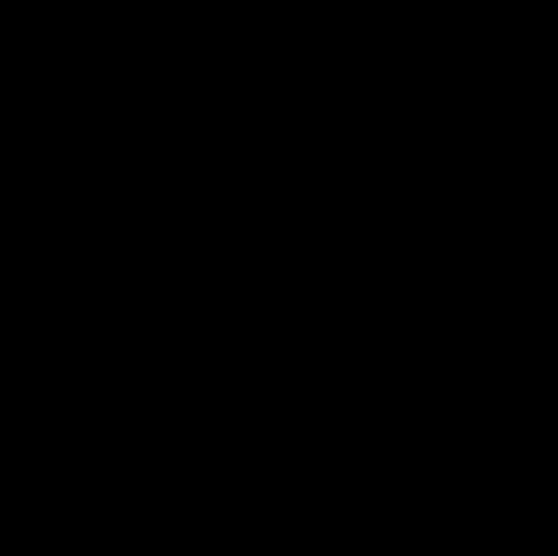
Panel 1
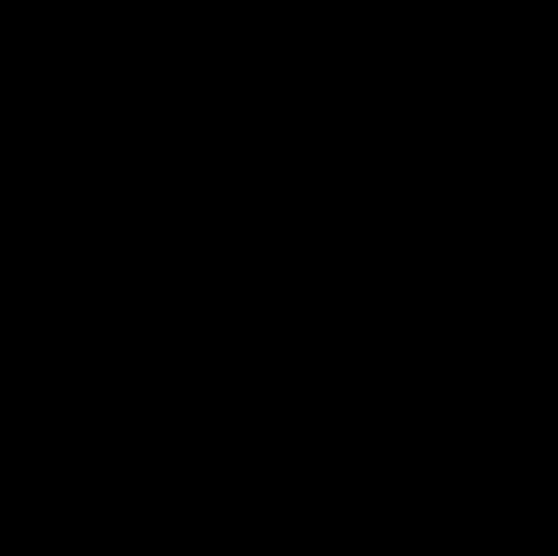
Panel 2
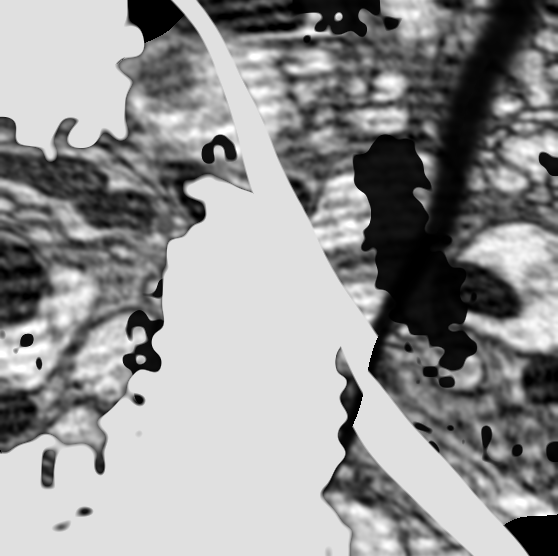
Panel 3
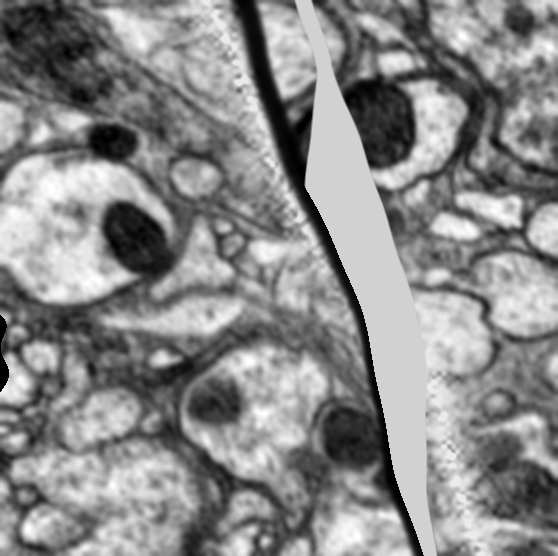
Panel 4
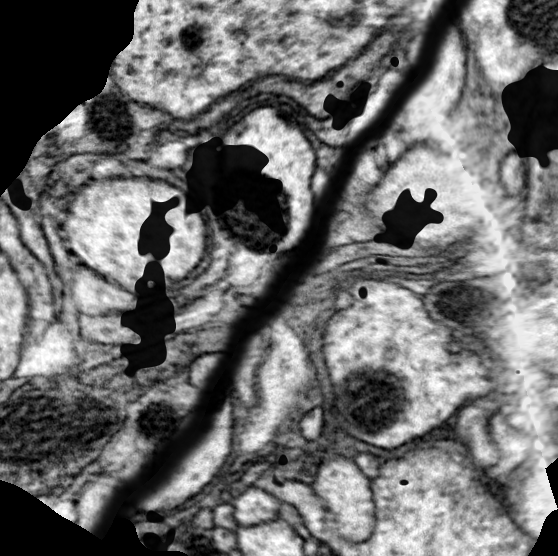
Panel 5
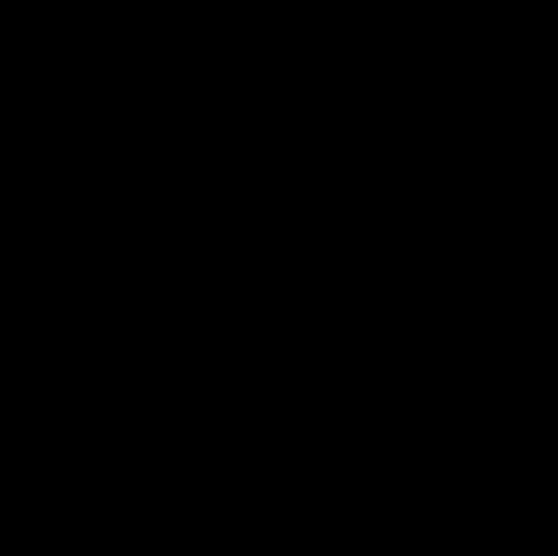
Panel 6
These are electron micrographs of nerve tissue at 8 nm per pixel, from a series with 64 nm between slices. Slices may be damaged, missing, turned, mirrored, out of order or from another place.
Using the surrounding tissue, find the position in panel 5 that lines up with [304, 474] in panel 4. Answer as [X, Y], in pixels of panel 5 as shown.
[474, 355]

